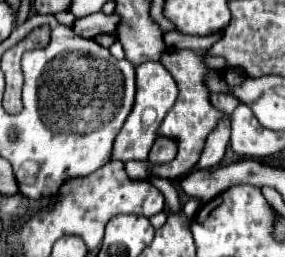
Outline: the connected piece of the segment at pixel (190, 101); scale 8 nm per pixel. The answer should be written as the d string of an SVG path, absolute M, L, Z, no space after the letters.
M187 49L165 51L163 57L161 57L161 63L173 75L173 79L175 79L175 83L179 87L179 97L177 97L175 105L171 107L171 111L161 121L161 125L157 129L157 135L175 139L179 151L177 151L177 157L175 157L173 163L153 167L153 173L159 175L159 177L177 179L179 175L191 171L197 165L197 159L201 157L201 151L203 151L207 135L215 129L215 125L219 123L219 119L223 115L217 113L217 109L213 109L213 105L209 103L209 93L205 91L205 85L203 85L203 77L209 73L209 67L203 65L203 61L199 59L197 51L187 51Z

